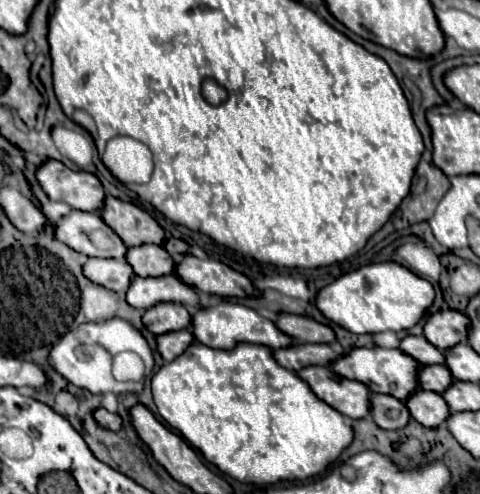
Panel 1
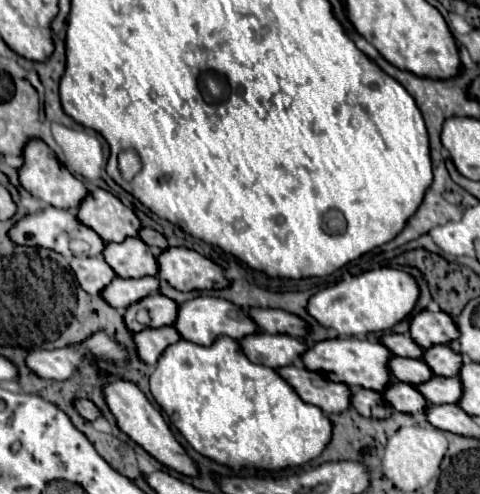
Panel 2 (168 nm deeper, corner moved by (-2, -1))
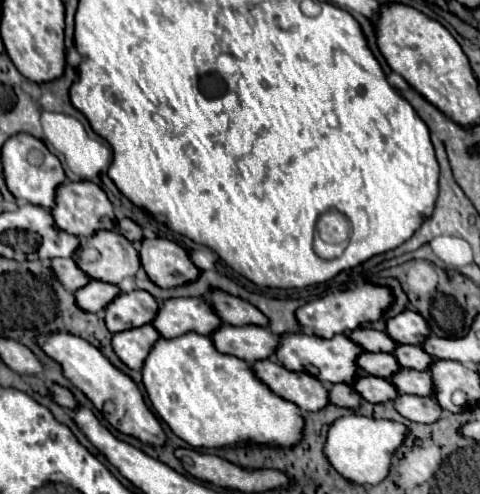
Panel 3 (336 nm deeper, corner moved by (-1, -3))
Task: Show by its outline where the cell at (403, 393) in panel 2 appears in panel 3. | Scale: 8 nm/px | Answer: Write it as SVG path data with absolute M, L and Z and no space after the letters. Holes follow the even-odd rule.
M357 374L351 388L367 402L389 402L393 396L397 396L397 388L393 388L389 380L369 374Z

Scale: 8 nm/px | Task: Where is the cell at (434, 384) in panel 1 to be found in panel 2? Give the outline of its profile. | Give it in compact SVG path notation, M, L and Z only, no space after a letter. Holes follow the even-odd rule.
M392 356L390 358L390 372L396 380L406 382L410 386L418 386L428 382L434 374L432 370L426 366L424 360L412 360L412 358L400 358L400 356Z

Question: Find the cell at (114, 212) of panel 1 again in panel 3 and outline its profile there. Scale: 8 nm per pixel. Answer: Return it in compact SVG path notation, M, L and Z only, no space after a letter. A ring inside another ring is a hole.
M65 180L63 184L57 186L55 192L55 208L51 208L51 216L57 224L57 228L77 236L77 238L85 238L85 236L93 236L93 232L105 228L105 230L113 230L115 228L115 212L113 206L107 198L107 194L93 182L69 182Z

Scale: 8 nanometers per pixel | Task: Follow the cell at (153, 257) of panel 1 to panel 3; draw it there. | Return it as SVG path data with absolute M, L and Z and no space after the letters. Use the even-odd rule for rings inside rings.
M97 230L91 238L81 240L73 258L89 278L109 284L133 278L141 268L133 244L113 230Z

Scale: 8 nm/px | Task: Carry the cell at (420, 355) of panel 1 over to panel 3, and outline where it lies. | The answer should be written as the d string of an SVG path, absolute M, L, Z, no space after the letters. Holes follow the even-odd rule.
M355 328L347 332L347 338L351 338L355 344L359 344L367 352L393 352L397 344L385 336L385 332L373 330L373 328Z

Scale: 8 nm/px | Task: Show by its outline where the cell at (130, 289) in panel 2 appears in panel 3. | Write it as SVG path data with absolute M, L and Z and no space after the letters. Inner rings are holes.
M91 280L89 284L73 292L77 308L81 308L83 312L95 312L95 314L101 312L105 304L109 304L109 300L113 300L113 296L117 294L119 294L117 286L105 284L99 280Z

